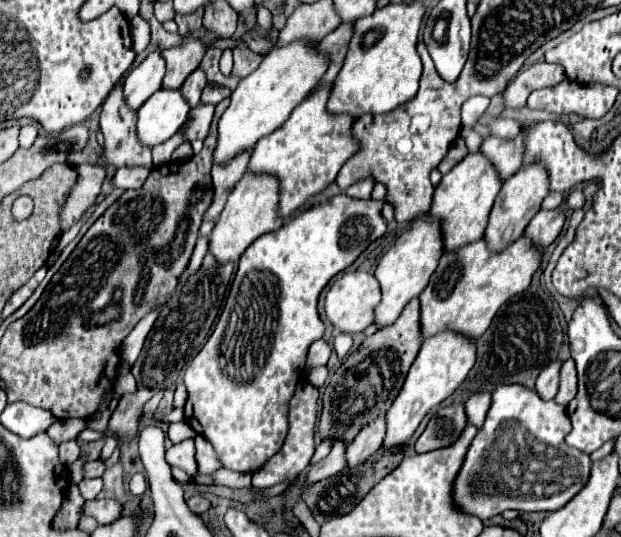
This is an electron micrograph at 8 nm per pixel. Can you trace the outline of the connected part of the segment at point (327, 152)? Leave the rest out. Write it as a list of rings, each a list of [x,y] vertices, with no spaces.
[[[331,83],[313,91],[279,129],[261,137],[251,153],[249,169],[255,173],[275,175],[281,183],[281,217],[289,217],[289,213],[301,207],[309,197],[335,181],[341,165],[359,151],[359,143],[353,139],[351,131],[355,119],[349,119],[349,115],[329,115],[329,111],[325,111],[329,91]]]

